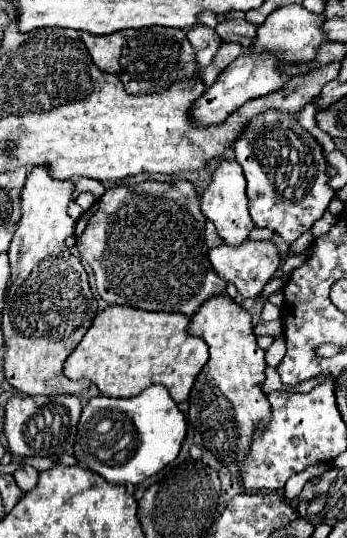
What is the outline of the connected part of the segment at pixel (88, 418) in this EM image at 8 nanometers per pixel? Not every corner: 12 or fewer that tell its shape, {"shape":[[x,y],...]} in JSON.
{"shape":[[154,384],[90,398],[74,458],[110,484],[170,464],[186,418]]}

